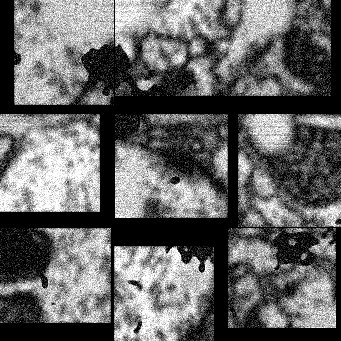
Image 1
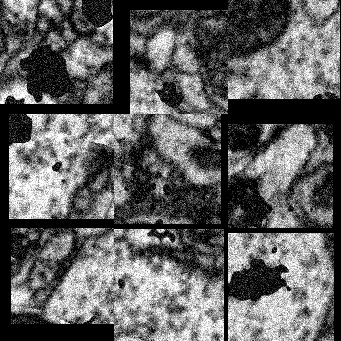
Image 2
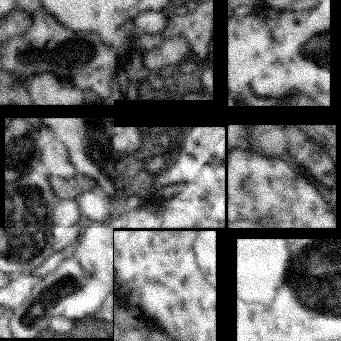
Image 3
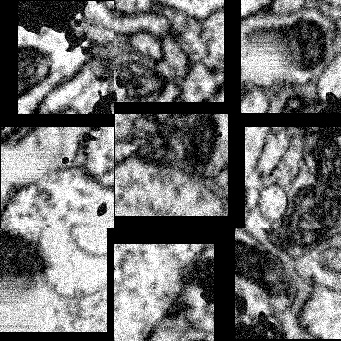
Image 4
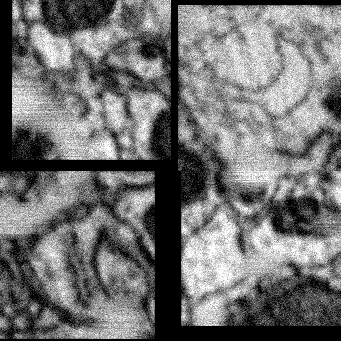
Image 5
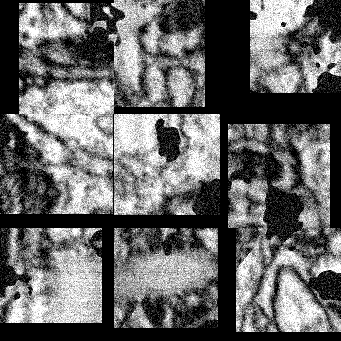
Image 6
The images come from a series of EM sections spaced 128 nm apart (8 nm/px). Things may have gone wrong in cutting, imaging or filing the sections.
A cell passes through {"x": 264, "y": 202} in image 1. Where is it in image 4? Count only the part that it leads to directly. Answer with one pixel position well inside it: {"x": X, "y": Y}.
{"x": 256, "y": 226}

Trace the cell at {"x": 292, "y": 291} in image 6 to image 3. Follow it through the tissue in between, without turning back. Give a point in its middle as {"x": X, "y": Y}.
{"x": 318, "y": 163}

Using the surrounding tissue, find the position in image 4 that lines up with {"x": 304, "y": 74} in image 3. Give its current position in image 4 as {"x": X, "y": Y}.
{"x": 37, "y": 90}

